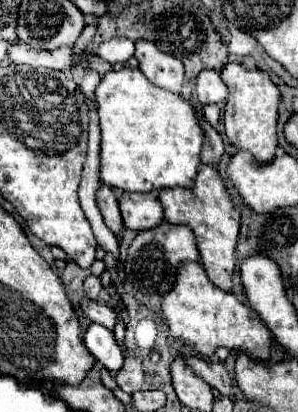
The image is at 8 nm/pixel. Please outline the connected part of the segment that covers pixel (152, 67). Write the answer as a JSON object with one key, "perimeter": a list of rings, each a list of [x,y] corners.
{"perimeter":[[[147,40],[135,42],[135,58],[139,60],[139,70],[155,84],[169,92],[181,94],[183,84],[183,62],[171,54],[163,54],[157,46]]]}

